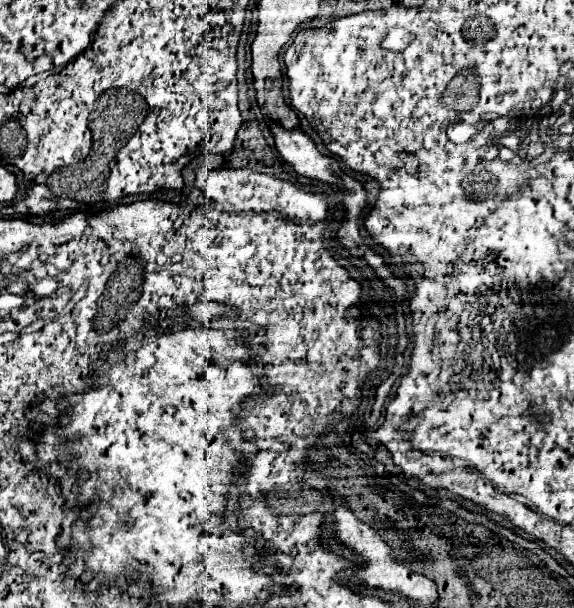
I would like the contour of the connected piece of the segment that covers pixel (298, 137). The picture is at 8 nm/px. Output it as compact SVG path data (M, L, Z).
M270 122L270 130L282 160L288 162L296 174L326 184L336 184L340 180L338 160L320 154L316 144L300 128L282 130L276 122Z

